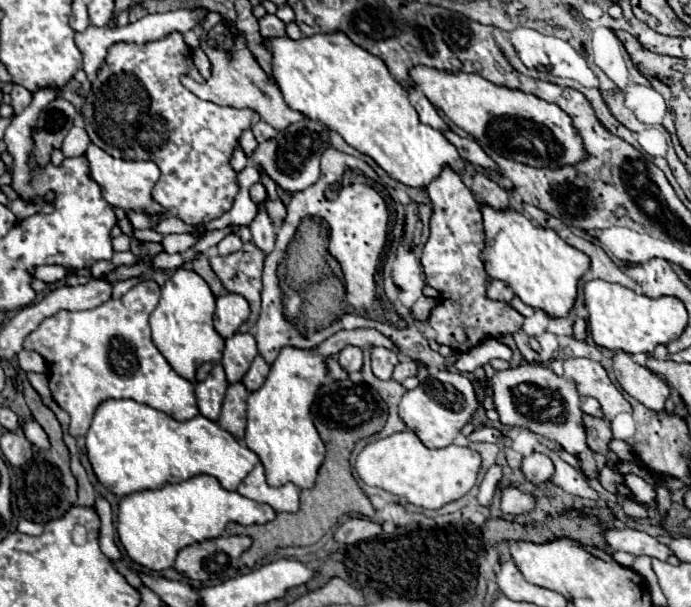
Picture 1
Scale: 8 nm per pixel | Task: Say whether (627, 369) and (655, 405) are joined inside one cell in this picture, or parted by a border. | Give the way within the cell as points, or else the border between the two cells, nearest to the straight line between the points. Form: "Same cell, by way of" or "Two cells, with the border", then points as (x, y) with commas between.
Same cell, by way of (636, 388)

